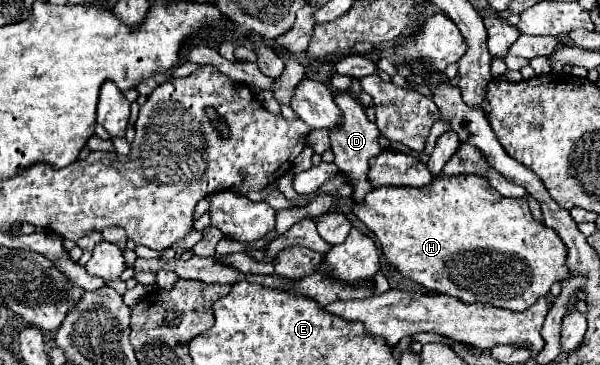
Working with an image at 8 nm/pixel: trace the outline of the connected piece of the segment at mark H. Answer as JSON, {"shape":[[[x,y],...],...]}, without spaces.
{"shape":[[[438,175],[438,177],[434,177],[434,181],[430,185],[418,187],[418,189],[416,187],[376,187],[370,193],[366,193],[362,203],[354,203],[352,211],[378,237],[378,241],[382,245],[382,253],[404,277],[410,277],[412,281],[424,285],[428,291],[458,297],[464,303],[486,303],[486,305],[494,305],[494,307],[502,307],[502,309],[510,309],[510,311],[526,311],[538,297],[548,293],[548,289],[554,281],[564,281],[570,277],[570,271],[564,265],[566,247],[562,245],[562,239],[554,233],[554,229],[538,223],[532,217],[526,199],[502,197],[500,193],[494,193],[494,189],[490,189],[490,183],[484,177],[478,177],[478,175],[452,175],[452,177]]]}

